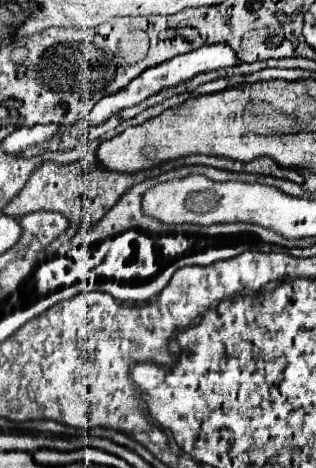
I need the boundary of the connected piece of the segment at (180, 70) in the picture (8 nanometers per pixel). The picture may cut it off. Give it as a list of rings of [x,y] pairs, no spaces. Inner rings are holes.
[[[213,44],[213,46],[201,46],[197,50],[191,50],[191,52],[185,52],[185,54],[179,54],[171,60],[167,60],[165,64],[159,64],[159,66],[153,66],[149,70],[145,70],[141,76],[133,78],[125,88],[121,88],[119,92],[115,92],[113,96],[105,96],[103,100],[99,100],[87,120],[89,126],[99,126],[103,124],[109,116],[117,114],[121,108],[127,108],[127,106],[133,106],[133,104],[139,104],[141,100],[153,96],[155,92],[159,92],[161,88],[169,88],[173,84],[181,84],[185,80],[191,80],[195,74],[199,72],[207,72],[207,70],[217,70],[217,68],[225,68],[225,66],[235,66],[237,64],[237,56],[233,56],[233,50],[229,46],[221,46],[221,44]]]

